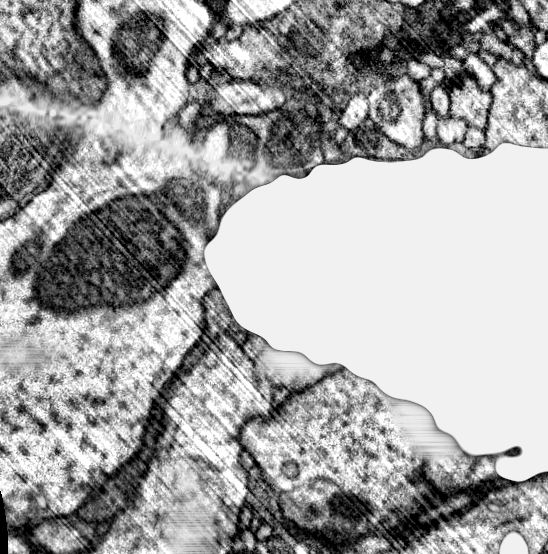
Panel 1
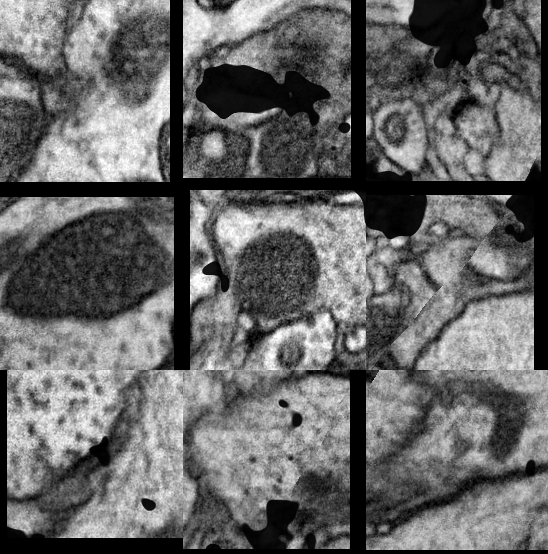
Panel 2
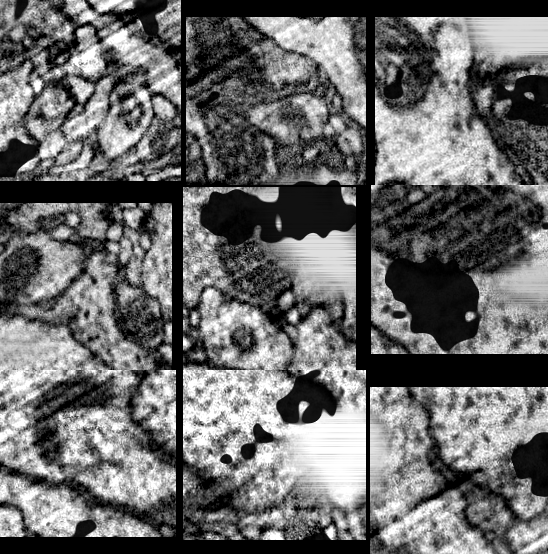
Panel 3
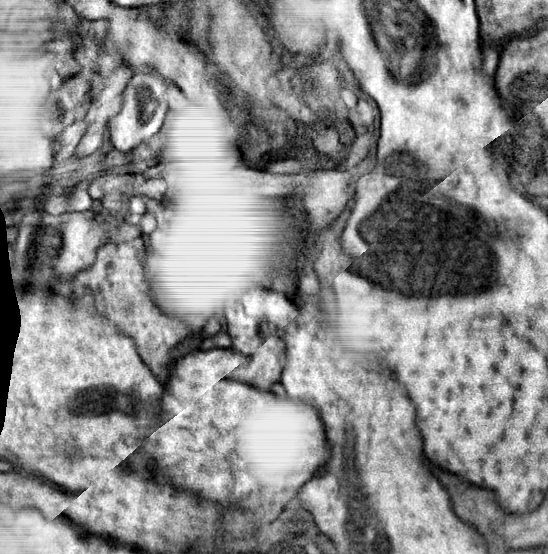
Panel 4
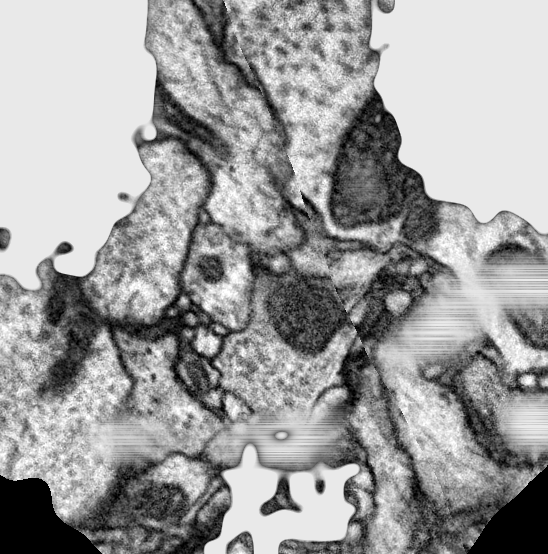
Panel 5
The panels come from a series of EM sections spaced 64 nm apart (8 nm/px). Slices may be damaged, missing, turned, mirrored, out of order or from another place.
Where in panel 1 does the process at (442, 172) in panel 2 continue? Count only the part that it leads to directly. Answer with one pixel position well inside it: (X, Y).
(430, 124)

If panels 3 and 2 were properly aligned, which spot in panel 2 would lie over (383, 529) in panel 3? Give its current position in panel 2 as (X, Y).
(164, 510)

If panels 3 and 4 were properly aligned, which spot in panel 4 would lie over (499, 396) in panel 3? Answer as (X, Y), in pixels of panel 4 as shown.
(481, 389)

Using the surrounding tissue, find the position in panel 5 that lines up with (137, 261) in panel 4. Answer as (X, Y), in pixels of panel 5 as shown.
(202, 417)

